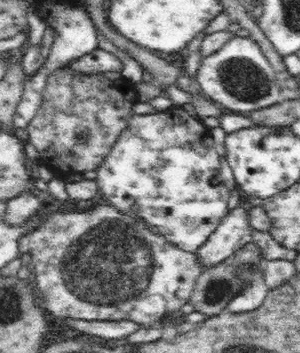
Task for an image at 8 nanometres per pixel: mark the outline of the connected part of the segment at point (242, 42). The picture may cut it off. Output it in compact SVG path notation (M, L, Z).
M233 37L215 53L204 57L196 73L201 93L230 113L245 113L278 104L282 98L279 79L259 46L251 39Z

